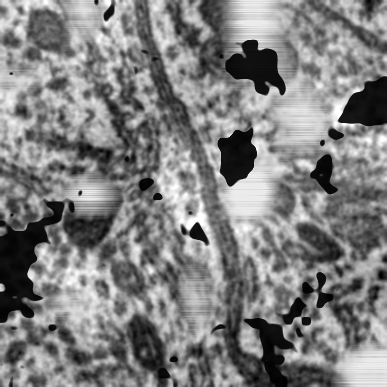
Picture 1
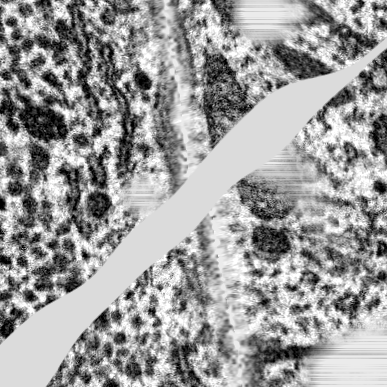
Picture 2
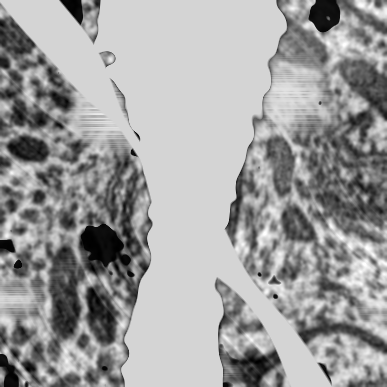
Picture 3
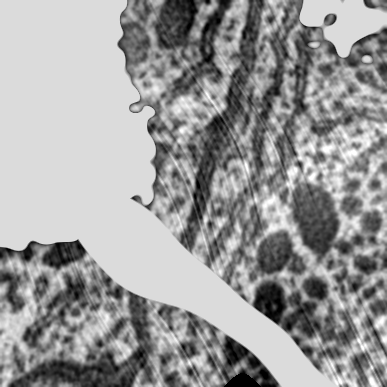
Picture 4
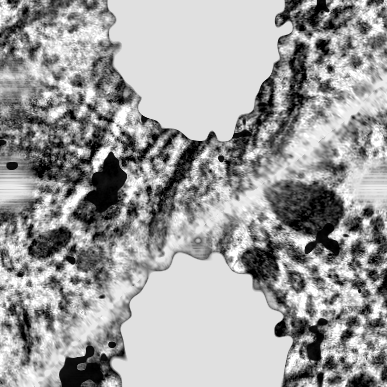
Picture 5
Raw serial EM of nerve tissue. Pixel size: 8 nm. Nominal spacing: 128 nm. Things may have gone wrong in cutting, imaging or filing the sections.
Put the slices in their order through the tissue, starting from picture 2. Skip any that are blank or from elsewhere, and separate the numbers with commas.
2, 3, 4, 1, 5

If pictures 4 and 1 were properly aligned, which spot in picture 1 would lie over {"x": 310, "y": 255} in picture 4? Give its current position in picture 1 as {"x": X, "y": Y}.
{"x": 88, "y": 270}

